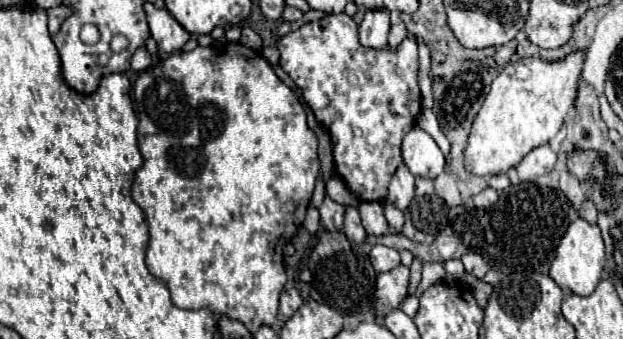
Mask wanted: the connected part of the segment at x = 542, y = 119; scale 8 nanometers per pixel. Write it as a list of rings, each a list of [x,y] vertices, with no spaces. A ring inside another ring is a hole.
[[[575,50],[559,60],[547,62],[537,58],[521,58],[507,64],[505,70],[493,80],[491,92],[473,122],[465,150],[467,170],[479,176],[507,172],[517,166],[529,150],[547,144],[563,126],[563,118],[577,98],[583,60],[585,54]]]

